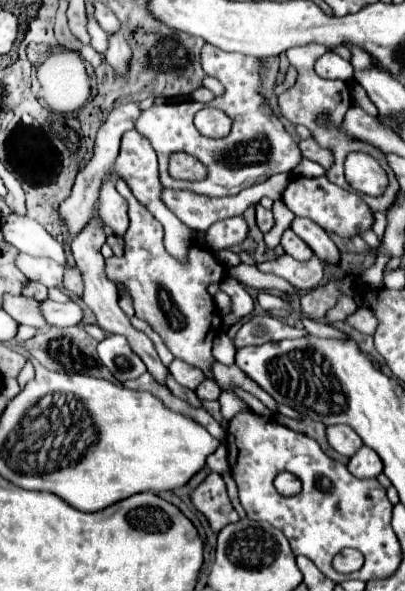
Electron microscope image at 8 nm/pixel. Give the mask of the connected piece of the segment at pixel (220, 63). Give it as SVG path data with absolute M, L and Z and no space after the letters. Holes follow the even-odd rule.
M209 43L203 45L201 67L208 76L219 80L225 89L224 94L221 97L215 97L209 105L223 109L233 119L233 129L225 139L209 139L195 129L193 117L199 109L205 107L203 103L181 101L181 103L169 103L159 107L153 105L139 115L139 119L135 121L135 131L139 131L139 135L143 135L155 149L159 159L161 185L165 189L189 189L189 191L195 191L197 195L229 197L229 195L237 195L239 191L251 185L263 183L275 173L291 171L295 165L299 165L299 161L303 159L299 145L285 131L283 123L277 119L267 99L261 95L263 65L265 65L263 59L225 53ZM171 151L187 151L195 155L207 167L209 177L205 181L195 181L195 183L171 179L167 173L167 159Z

